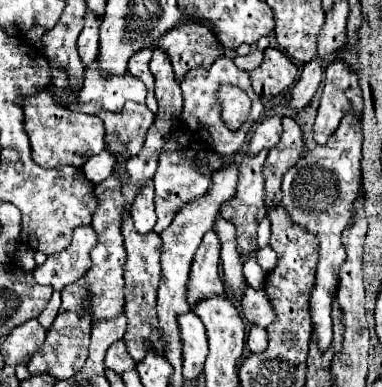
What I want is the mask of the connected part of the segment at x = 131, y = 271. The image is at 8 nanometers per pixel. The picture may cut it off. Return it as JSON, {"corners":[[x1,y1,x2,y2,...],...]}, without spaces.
{"corners":[[125,213,125,221,121,225,121,233,125,239,125,249,127,249,127,261,125,261,125,315,127,315,127,331,125,331,125,345,129,355,139,363,145,353,145,341,151,341,151,347,163,355,163,341,161,341,161,329,157,321,157,311,155,311,155,301,157,301,157,285,161,277,161,237,157,233,137,233,133,227,133,219,129,213]]}

